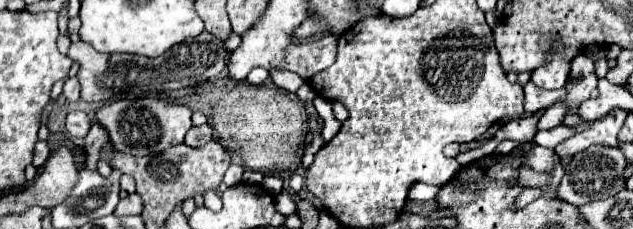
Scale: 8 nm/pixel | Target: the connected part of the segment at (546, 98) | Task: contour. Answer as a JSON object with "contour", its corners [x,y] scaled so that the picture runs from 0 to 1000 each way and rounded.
{"contour":[[[837,354],[831,380],[828,380],[828,406],[831,406],[831,432],[828,432],[828,476],[831,493],[844,493],[850,476],[863,476],[869,467],[872,450],[888,437],[894,415],[893,384],[878,393],[863,393],[848,380]]]}

